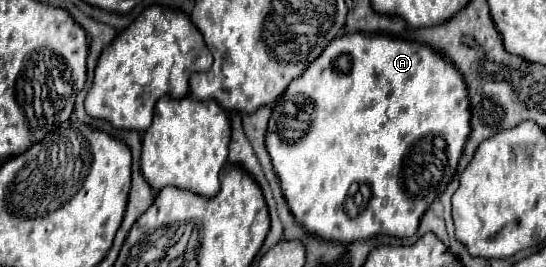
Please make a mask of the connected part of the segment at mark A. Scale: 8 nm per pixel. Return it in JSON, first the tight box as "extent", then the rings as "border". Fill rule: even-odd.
{"extent":[265,34,471,242],"border":[[[345,34],[341,38],[335,38],[317,60],[309,64],[309,68],[285,90],[285,98],[309,98],[313,102],[313,122],[309,122],[309,134],[301,138],[301,142],[293,142],[293,146],[285,146],[281,138],[277,138],[277,130],[267,130],[265,134],[265,146],[273,162],[273,170],[279,178],[283,196],[297,218],[297,224],[301,224],[307,232],[331,240],[331,242],[355,242],[355,240],[365,240],[373,238],[379,234],[387,236],[413,236],[419,226],[419,218],[425,214],[425,210],[431,206],[431,202],[443,194],[447,184],[451,182],[457,162],[463,154],[463,146],[471,134],[471,112],[469,112],[469,94],[467,94],[467,84],[461,76],[461,72],[447,62],[437,50],[433,50],[427,44],[419,44],[413,40],[403,40],[387,34]]]}

